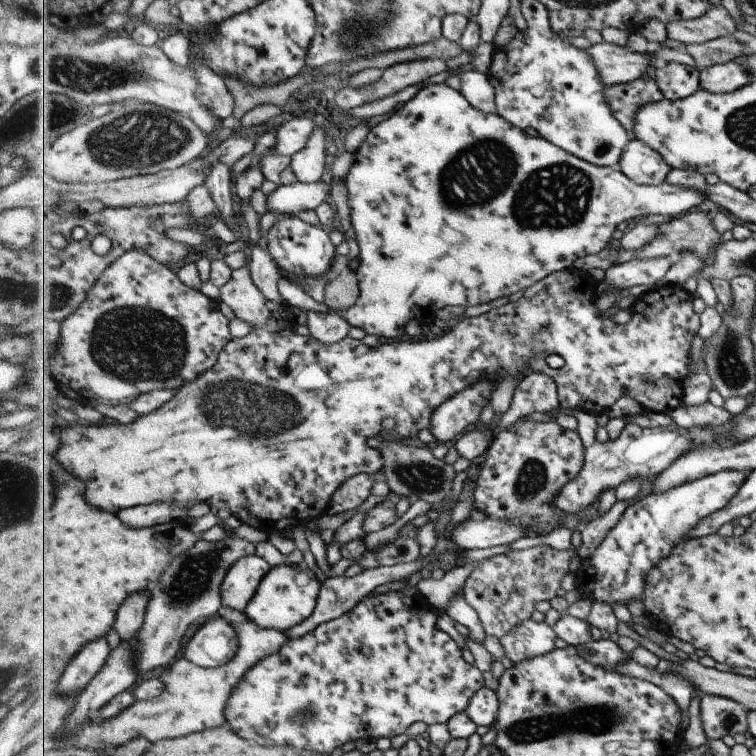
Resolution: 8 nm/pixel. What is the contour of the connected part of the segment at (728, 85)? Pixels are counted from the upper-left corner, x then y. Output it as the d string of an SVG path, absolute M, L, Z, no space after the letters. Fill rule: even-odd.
M727 60L725 64L711 66L700 71L701 89L712 93L732 93L752 81L749 70L734 60Z

